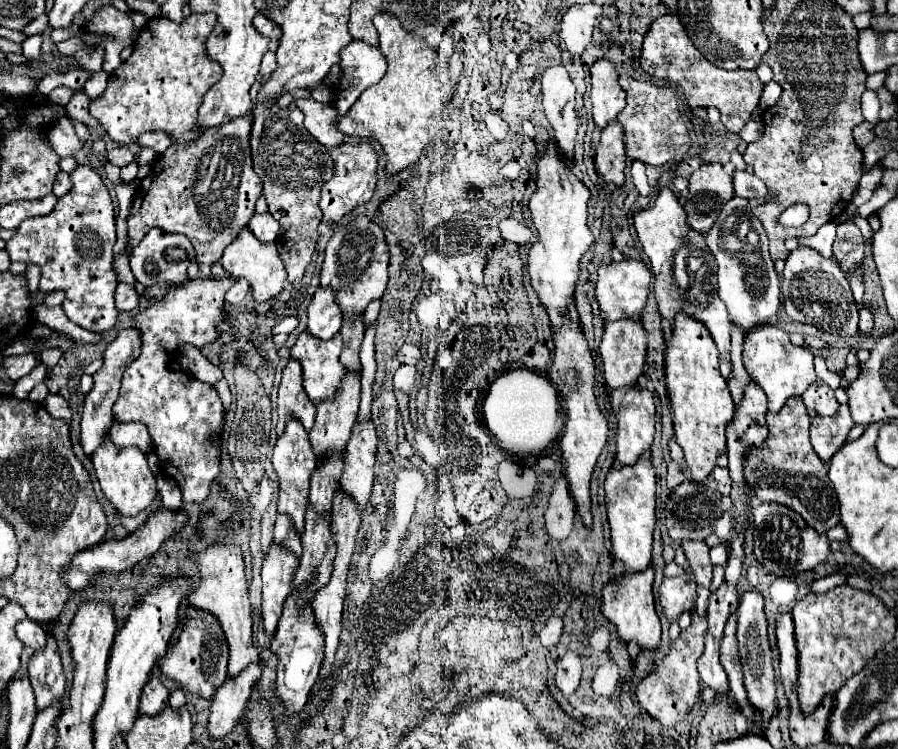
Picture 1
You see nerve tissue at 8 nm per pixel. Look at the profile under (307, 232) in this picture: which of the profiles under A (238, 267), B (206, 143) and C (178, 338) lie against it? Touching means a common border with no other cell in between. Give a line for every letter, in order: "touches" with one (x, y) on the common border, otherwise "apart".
A: touches (281, 260)
B: touches (251, 155)
C: apart

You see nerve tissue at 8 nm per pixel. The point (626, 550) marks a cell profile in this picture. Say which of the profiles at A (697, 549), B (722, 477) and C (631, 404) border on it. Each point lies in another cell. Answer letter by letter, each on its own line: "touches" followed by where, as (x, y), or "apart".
A: apart
B: apart
C: touches (634, 462)

